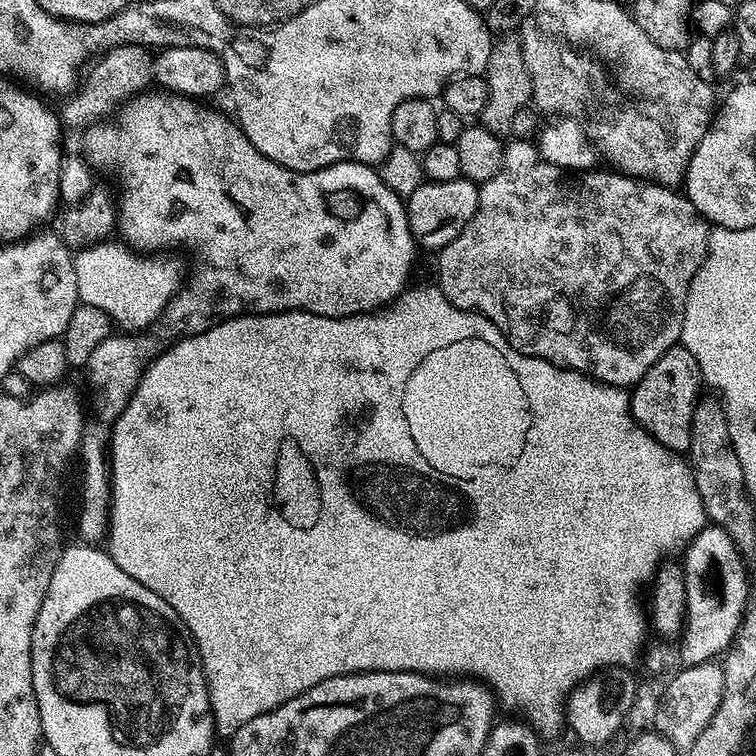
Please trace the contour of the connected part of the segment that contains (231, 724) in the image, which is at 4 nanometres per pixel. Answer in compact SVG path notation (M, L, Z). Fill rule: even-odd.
M432 286L432 288L416 288L416 289L414 289L414 288L415 288L415 287L413 287L413 288L412 288L412 289L411 289L411 290L408 290L408 291L405 291L405 292L404 292L404 293L403 293L403 295L401 295L401 296L400 296L400 297L399 297L399 299L397 299L397 300L396 300L396 301L395 301L395 303L393 303L393 304L392 304L392 305L391 305L391 306L388 306L388 307L385 307L385 308L384 308L384 309L383 309L383 310L377 310L377 311L374 311L374 312L362 312L362 313L360 313L360 315L359 315L359 316L319 316L319 315L318 315L318 314L314 314L314 313L313 313L313 312L298 312L298 311L295 311L295 312L270 312L270 313L267 313L267 314L249 314L249 315L247 315L247 316L233 316L233 317L232 317L232 319L230 319L230 320L221 320L221 321L220 321L220 323L219 323L219 324L213 324L213 325L212 325L212 327L211 327L211 328L209 328L209 329L208 329L208 331L207 331L207 332L199 332L199 333L198 333L198 334L194 334L194 335L193 335L193 336L185 336L185 337L183 337L183 338L180 338L180 339L177 339L177 340L176 340L176 341L175 341L175 343L173 343L173 344L172 344L172 345L171 345L171 346L169 346L169 347L167 347L167 348L165 348L165 349L163 349L163 351L161 351L161 352L160 352L160 353L159 353L159 355L157 355L157 356L156 356L156 357L155 357L155 359L153 359L153 360L152 360L152 361L151 361L151 363L149 363L149 364L148 364L148 365L147 365L147 367L145 367L145 368L144 368L144 369L143 369L143 375L142 375L142 376L141 376L141 377L140 377L140 380L139 380L139 381L137 381L137 383L136 383L136 388L135 388L135 389L134 389L134 390L133 390L133 391L132 391L132 396L131 396L131 397L129 397L129 399L128 399L128 405L126 405L126 407L125 407L125 408L124 408L124 409L123 409L123 410L122 410L122 412L121 412L121 414L120 414L120 416L118 416L118 417L116 417L116 420L115 420L115 421L113 421L113 423L112 423L112 424L111 424L111 425L110 425L110 507L109 507L109 509L108 509L108 530L107 530L107 533L106 533L106 551L107 551L107 553L108 553L108 555L109 555L109 556L112 556L112 557L113 557L113 558L114 558L114 562L118 562L118 566L122 566L122 570L126 570L126 574L130 574L130 575L131 575L131 576L132 576L132 577L133 577L133 578L134 578L134 582L142 582L142 586L146 586L146 590L154 590L154 594L158 594L158 598L162 598L162 602L166 602L166 606L170 606L170 610L174 610L174 614L178 614L178 618L179 618L179 619L180 619L180 621L182 621L182 623L183 623L183 624L184 624L184 625L185 625L185 626L186 626L186 630L187 630L187 631L188 631L188 632L189 632L189 634L191 634L191 635L192 635L192 640L193 640L193 642L194 642L194 643L195 643L195 644L196 644L196 649L197 649L197 650L198 650L198 654L199 654L199 655L200 655L200 661L201 661L201 662L202 662L202 666L203 666L203 667L204 667L204 677L205 677L205 678L206 678L206 686L207 686L207 687L208 687L208 697L209 697L209 698L210 698L210 706L211 706L211 707L212 707L212 721L213 721L213 722L214 722L214 726L215 726L215 727L216 727L216 736L217 736L217 737L220 737L220 738L222 738L222 736L224 736L224 738L230 738L230 737L232 737L232 736L233 736L233 735L234 735L234 734L235 734L235 732L237 732L237 731L238 731L238 730L242 730L242 726L246 726L246 722L250 722L250 718L258 718L258 717L259 717L259 716L261 716L261 715L262 715L262 714L266 714L266 713L267 713L267 712L272 712L272 711L273 711L273 710L274 710L274 709L275 709L275 708L277 708L277 707L278 707L278 706L282 706L282 705L283 705L283 704L285 704L285 703L286 703L286 702L290 702L290 698L298 698L298 694L302 694L302 693L303 693L303 692L305 692L305 691L306 691L306 690L310 690L310 689L311 689L311 688L313 688L313 687L314 687L314 686L318 686L318 682L322 682L322 681L323 681L323 680L329 680L329 679L330 679L330 678L334 678L334 677L335 677L335 676L349 676L349 675L350 675L350 673L351 673L351 672L422 672L422 673L424 673L424 675L425 675L425 676L434 676L434 677L437 677L437 678L475 678L475 679L477 679L477 680L479 680L479 681L481 681L481 682L483 682L483 683L485 683L485 684L487 684L487 685L488 685L488 687L489 687L489 688L491 688L491 689L492 689L492 695L493 695L493 697L495 697L495 699L496 699L496 700L497 700L497 701L498 701L498 704L499 704L499 707L500 707L500 708L501 708L501 709L503 709L503 708L505 708L505 710L506 710L506 711L508 711L508 712L517 712L517 714L518 714L518 715L520 715L520 716L517 716L517 717L520 717L520 718L523 718L523 719L524 719L524 720L525 720L525 721L526 721L526 723L527 723L527 725L528 725L528 727L529 727L529 728L531 728L531 729L532 729L532 731L533 731L533 732L535 732L535 733L536 733L536 735L537 735L537 737L540 737L540 738L545 738L545 737L544 737L544 736L556 736L556 735L558 735L558 734L559 734L559 732L560 732L560 727L562 727L562 728L564 728L564 727L565 727L565 724L566 724L566 721L565 721L565 701L566 701L566 699L567 699L567 698L568 698L568 696L569 696L569 695L570 695L570 693L571 693L571 692L572 692L572 689L574 689L574 688L576 688L576 687L578 687L578 686L579 686L579 684L580 684L580 683L582 683L582 682L583 682L583 680L585 680L585 679L587 679L587 678L588 678L588 677L590 677L590 676L593 676L593 675L595 675L595 674L596 674L596 673L598 673L598 672L600 672L600 670L601 670L601 669L603 669L603 668L611 668L611 667L613 667L613 666L628 666L628 665L631 665L631 664L630 664L630 662L631 662L631 660L632 660L632 659L634 659L634 658L635 658L635 656L636 656L636 655L637 655L637 656L636 656L636 659L637 659L637 657L639 657L639 656L640 656L640 655L641 655L641 652L642 652L642 649L643 649L643 648L644 648L644 647L645 647L645 644L644 644L644 628L645 628L645 632L646 632L646 612L645 612L645 609L644 609L644 612L643 612L643 610L642 610L642 609L640 609L640 604L639 604L639 602L638 602L638 601L636 601L636 591L638 591L638 590L639 590L639 588L640 588L640 584L644 584L644 585L647 585L647 584L648 584L648 583L649 583L649 581L651 581L651 579L652 579L652 577L653 577L653 576L655 576L655 574L656 574L656 569L657 569L657 568L659 568L659 567L660 567L660 565L661 565L661 564L663 564L663 563L664 563L664 561L665 561L665 559L666 559L666 558L672 558L672 557L675 557L675 556L676 556L676 555L677 555L677 554L680 554L680 553L683 553L683 551L684 551L684 549L685 549L685 548L687 548L687 546L688 546L688 543L690 543L690 542L691 542L691 541L692 541L692 540L693 540L693 538L694 538L694 537L696 537L696 536L697 536L697 535L698 535L698 534L699 534L699 532L701 532L701 531L702 531L702 529L703 529L703 528L704 528L704 527L706 527L706 517L705 517L705 514L704 514L704 507L703 507L703 506L702 506L702 498L701 498L701 497L700 497L700 495L699 495L699 494L698 494L698 490L697 490L697 489L696 489L696 483L695 483L695 482L694 482L694 478L693 478L693 477L692 477L692 470L691 470L691 467L690 467L690 464L689 464L689 461L688 461L688 460L687 460L687 459L685 459L685 457L684 457L684 456L683 456L683 455L680 455L680 454L677 454L677 453L674 453L674 452L671 452L671 451L670 451L670 450L669 450L669 448L664 448L664 447L662 447L662 445L660 445L660 444L659 444L659 443L658 443L658 441L657 441L657 440L656 440L656 439L654 439L654 438L653 438L653 436L652 436L652 435L650 435L650 434L649 434L649 432L647 432L647 431L645 431L645 429L644 429L644 428L642 428L642 427L640 427L640 425L639 425L639 424L637 424L637 423L636 423L636 420L635 420L635 419L634 419L634 417L632 417L632 401L631 401L631 399L630 399L630 396L629 396L629 393L628 393L628 392L627 392L627 391L625 391L625 389L622 389L622 388L616 388L616 387L615 387L615 386L614 386L614 385L612 385L612 384L602 384L602 383L600 383L600 381L598 381L598 380L593 380L593 379L592 379L592 378L591 378L591 377L589 377L589 376L583 376L583 375L582 375L582 373L580 373L580 372L572 372L572 371L570 371L570 369L569 369L569 368L560 368L560 367L558 367L558 366L557 366L557 365L556 365L556 364L551 364L551 363L550 363L550 362L546 362L546 361L545 361L545 360L543 360L543 359L542 359L542 358L534 358L534 357L533 357L533 356L527 356L527 355L526 355L526 354L522 354L522 353L521 353L521 352L519 352L519 351L518 351L518 350L514 350L514 346L510 346L510 342L509 342L509 341L508 341L508 340L507 340L507 339L506 339L506 337L505 337L505 336L503 336L503 334L501 334L501 333L500 333L500 331L498 331L498 329L496 329L496 326L495 326L495 324L492 324L492 323L491 323L491 322L490 322L490 321L489 321L489 320L488 320L488 319L486 319L486 318L485 318L485 316L479 316L479 314L477 314L477 313L476 313L476 312L467 312L467 311L466 311L466 310L462 310L462 309L461 309L461 308L459 308L459 307L458 307L458 306L454 306L454 305L453 305L453 304L452 304L452 303L451 303L451 302L449 302L449 301L448 301L448 299L447 299L447 298L445 298L445 296L444 296L444 295L443 295L443 294L441 294L441 293L440 293L440 289L439 289L439 287L436 287L436 286Z

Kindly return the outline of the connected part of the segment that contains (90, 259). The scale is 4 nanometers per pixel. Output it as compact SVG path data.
M115 239L105 244L89 243L74 256L74 274L78 282L81 304L102 310L117 329L132 334L159 321L165 306L178 288L178 280L164 276L164 260L160 254L141 254Z

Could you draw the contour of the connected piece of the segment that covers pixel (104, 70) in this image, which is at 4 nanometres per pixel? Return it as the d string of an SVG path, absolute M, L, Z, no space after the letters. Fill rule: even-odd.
M124 44L103 53L89 65L79 88L65 99L67 101L60 111L61 123L65 127L83 129L109 117L120 105L153 85L155 60L155 55L149 49L137 44Z

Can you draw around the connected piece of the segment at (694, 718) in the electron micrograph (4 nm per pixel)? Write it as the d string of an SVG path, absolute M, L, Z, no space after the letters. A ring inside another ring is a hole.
M709 662L684 666L679 670L681 672L664 688L664 697L656 708L654 728L677 750L683 750L692 745L694 738L706 730L706 722L714 718L714 710L718 710L718 702L722 700L724 669L719 663Z

